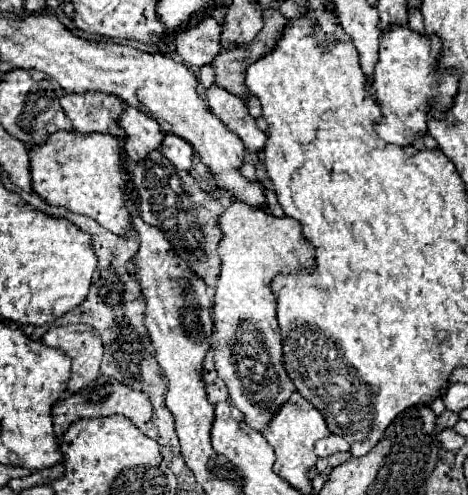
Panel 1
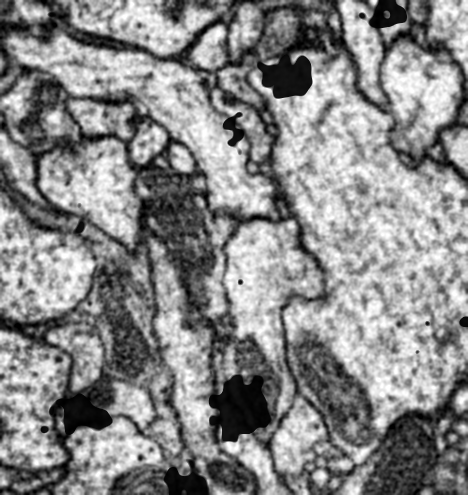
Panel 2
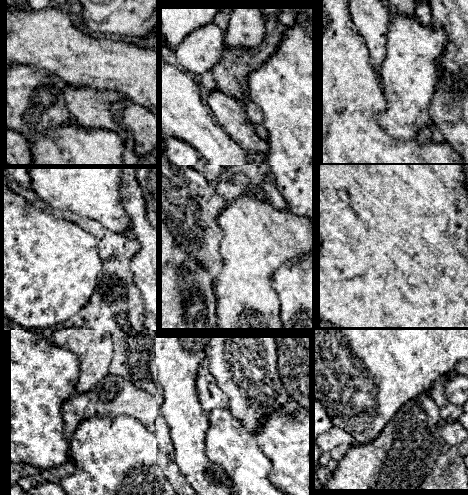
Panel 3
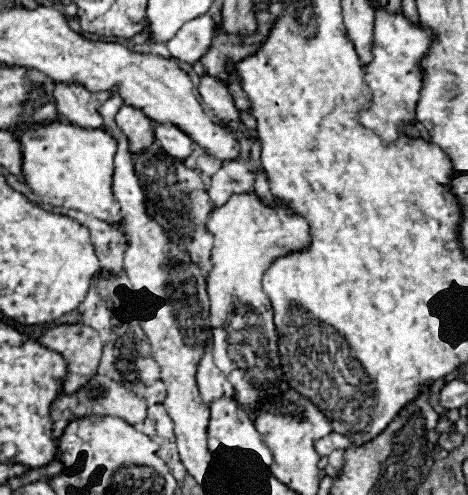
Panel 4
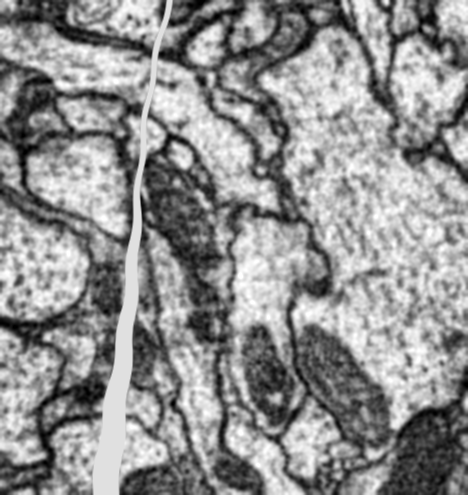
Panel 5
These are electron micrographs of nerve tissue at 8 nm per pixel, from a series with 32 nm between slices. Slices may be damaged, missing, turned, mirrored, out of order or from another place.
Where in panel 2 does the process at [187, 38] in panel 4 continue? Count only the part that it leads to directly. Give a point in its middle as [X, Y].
[211, 53]

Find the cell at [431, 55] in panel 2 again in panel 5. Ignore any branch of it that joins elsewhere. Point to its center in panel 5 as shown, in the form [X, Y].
[428, 90]

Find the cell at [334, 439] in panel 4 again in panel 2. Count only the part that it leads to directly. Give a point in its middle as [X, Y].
[324, 449]

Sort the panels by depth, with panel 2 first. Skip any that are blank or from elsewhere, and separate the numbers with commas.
2, 5, 1, 3, 4

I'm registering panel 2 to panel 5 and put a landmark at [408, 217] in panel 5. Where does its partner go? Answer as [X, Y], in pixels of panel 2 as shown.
[404, 216]

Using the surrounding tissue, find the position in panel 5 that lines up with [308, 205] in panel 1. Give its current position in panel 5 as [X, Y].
[319, 207]

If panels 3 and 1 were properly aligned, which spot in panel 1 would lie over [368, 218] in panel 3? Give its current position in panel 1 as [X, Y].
[360, 222]

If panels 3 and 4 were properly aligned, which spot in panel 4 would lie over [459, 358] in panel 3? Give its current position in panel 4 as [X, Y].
[457, 364]

